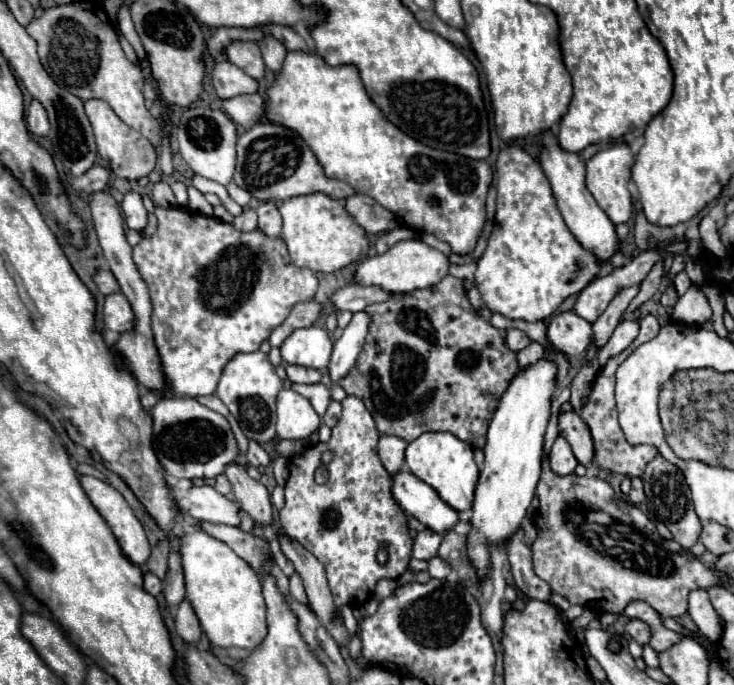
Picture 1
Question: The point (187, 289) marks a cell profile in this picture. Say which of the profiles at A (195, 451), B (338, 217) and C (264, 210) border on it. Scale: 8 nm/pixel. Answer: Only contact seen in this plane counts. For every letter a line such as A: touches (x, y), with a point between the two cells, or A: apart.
A: touches (178, 396)
B: touches (291, 260)
C: touches (266, 235)

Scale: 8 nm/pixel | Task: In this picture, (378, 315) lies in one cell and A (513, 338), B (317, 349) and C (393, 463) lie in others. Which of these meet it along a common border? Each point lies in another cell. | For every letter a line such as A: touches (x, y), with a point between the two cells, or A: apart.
A: touches (506, 344)
B: apart
C: touches (394, 436)

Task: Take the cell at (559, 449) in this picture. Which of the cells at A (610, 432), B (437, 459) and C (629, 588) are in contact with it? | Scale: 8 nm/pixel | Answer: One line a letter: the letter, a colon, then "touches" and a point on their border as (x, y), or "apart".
A: apart
B: apart
C: touches (556, 472)

